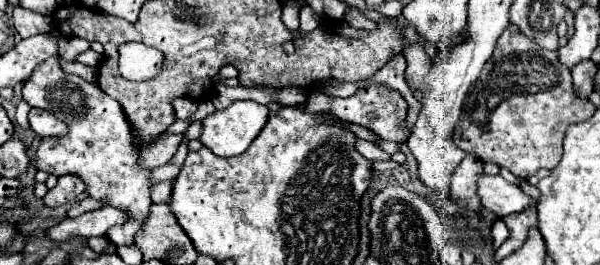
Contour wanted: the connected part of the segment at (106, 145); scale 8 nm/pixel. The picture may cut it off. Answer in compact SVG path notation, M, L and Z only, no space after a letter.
M58 54L38 64L38 70L26 80L22 88L22 100L30 106L52 112L56 118L62 118L68 126L64 138L42 138L40 146L34 152L34 166L52 176L74 174L86 182L88 196L114 206L126 214L126 222L108 230L108 240L116 246L132 246L134 236L142 230L142 222L150 214L150 190L152 190L152 170L140 166L142 150L154 146L156 140L136 142L136 132L122 112L122 106L114 102L98 84L86 82L76 74L68 74L60 66Z

